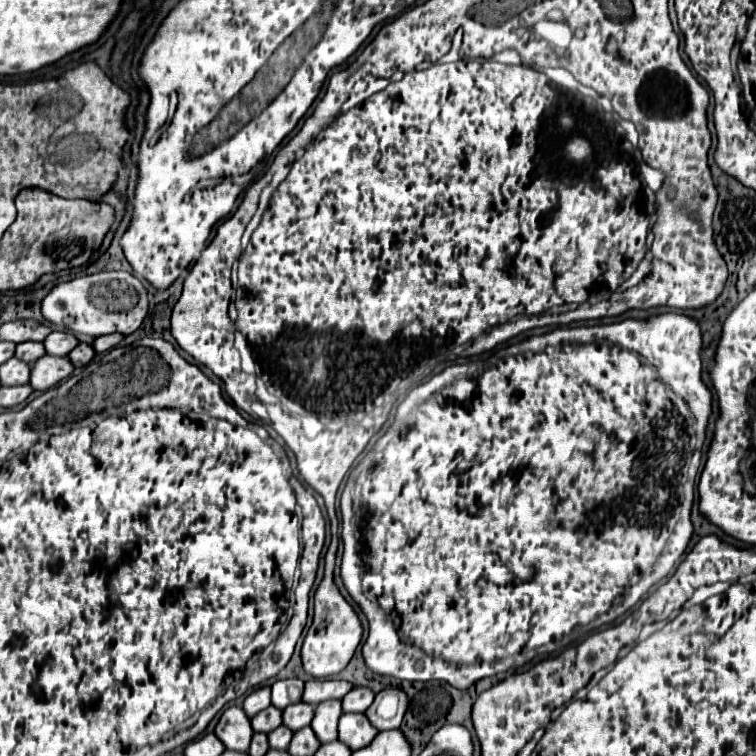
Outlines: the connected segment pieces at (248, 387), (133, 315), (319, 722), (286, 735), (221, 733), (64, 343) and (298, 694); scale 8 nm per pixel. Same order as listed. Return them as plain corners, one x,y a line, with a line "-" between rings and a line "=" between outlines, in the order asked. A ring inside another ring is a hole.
266,172
263,177
255,181
250,186
250,190
246,192
246,196
244,196
242,204
238,206
238,210
218,226
214,240
202,252
198,262
192,266
188,278
184,280
182,296
180,296
180,300
176,302
176,306
172,310
172,328
170,330
172,330
172,336
176,338
176,342
180,344
180,348
186,350
194,360
206,364
218,378
222,378
222,382
226,384
226,394
236,404
236,408
240,408
244,412
250,410
250,404
256,398
256,394
254,394
254,376
242,372
240,354
234,348
234,332
236,332
236,328
234,328
234,322
228,316
232,284
230,284
230,278
228,278
226,272
230,272
234,260
242,252
240,250
242,232
246,228
246,222
256,212
260,190
263,190
270,183
273,174
=
96,272
54,284
52,290
44,296
40,310
50,324
64,326
74,334
132,334
140,328
148,312
148,298
142,282
128,272
=
324,700
316,706
314,718
312,718
312,730
320,742
332,742
338,738
338,716
342,714
340,700
=
278,726
274,732
268,734
268,744
274,750
286,750
290,740
292,740
292,730
288,730
286,726
=
230,706
222,712
222,716
214,728
214,734
222,740
222,744
228,750
246,752
254,732
250,726
250,718
244,714
244,710
240,706
=
50,332
42,344
46,348
46,354
50,354
50,356
66,356
78,344
78,340
70,332
=
288,678
288,680
276,680
272,686
272,706
276,708
286,708
288,704
294,704
302,698
302,688
304,682
298,678

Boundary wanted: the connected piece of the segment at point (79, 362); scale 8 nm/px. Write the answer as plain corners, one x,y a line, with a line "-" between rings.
78,344
78,346
74,348
74,352
68,354
70,362
72,362
76,368
88,364
88,362
92,360
92,356
94,356
94,350
90,348
90,344

